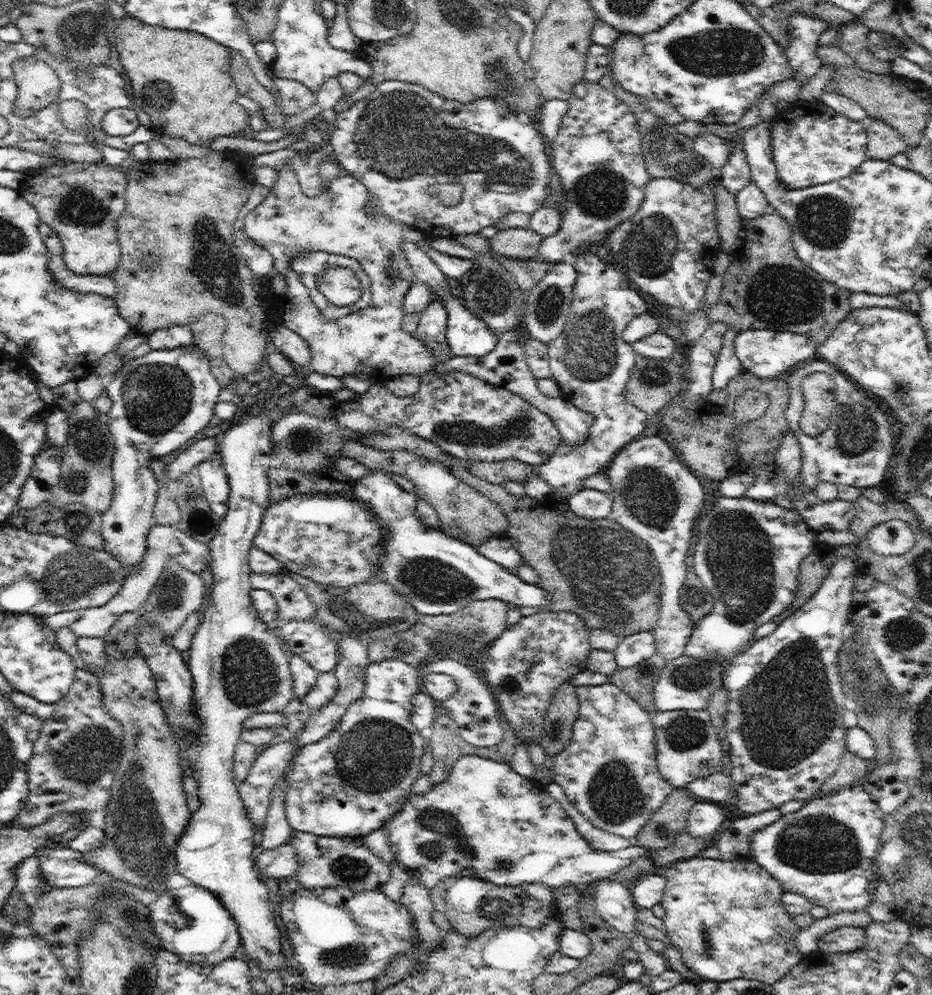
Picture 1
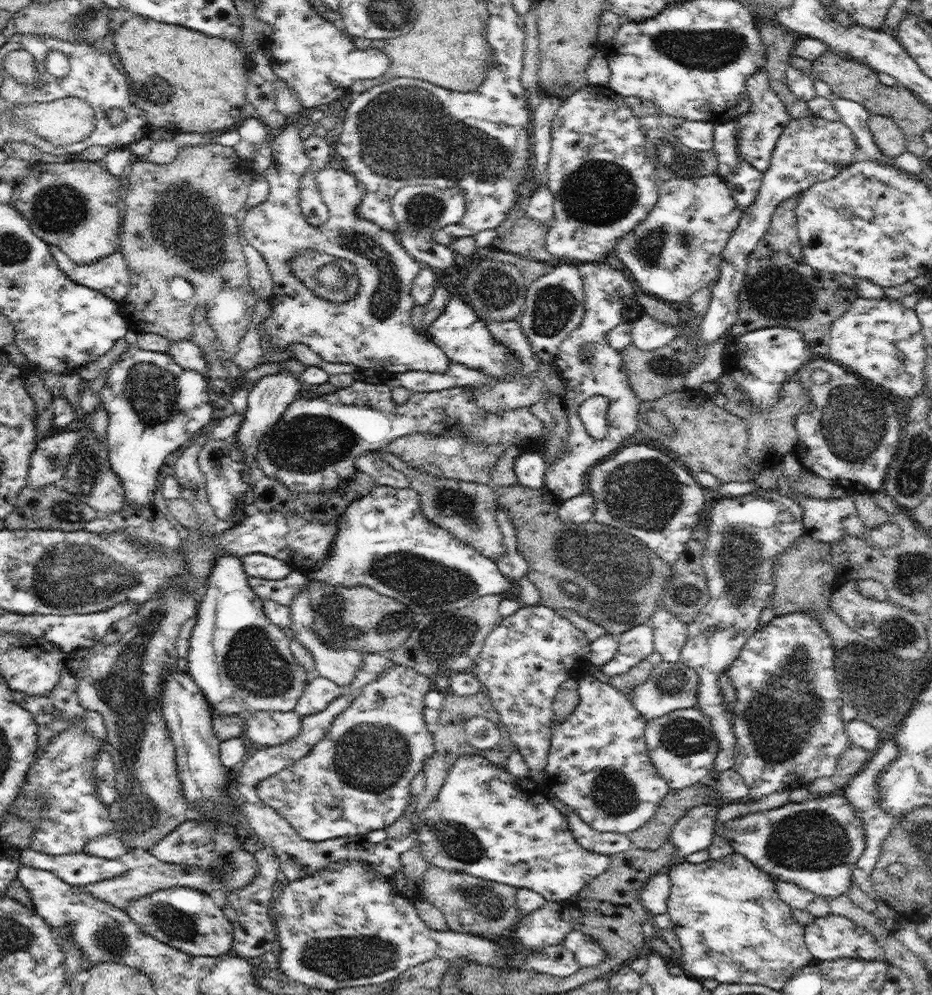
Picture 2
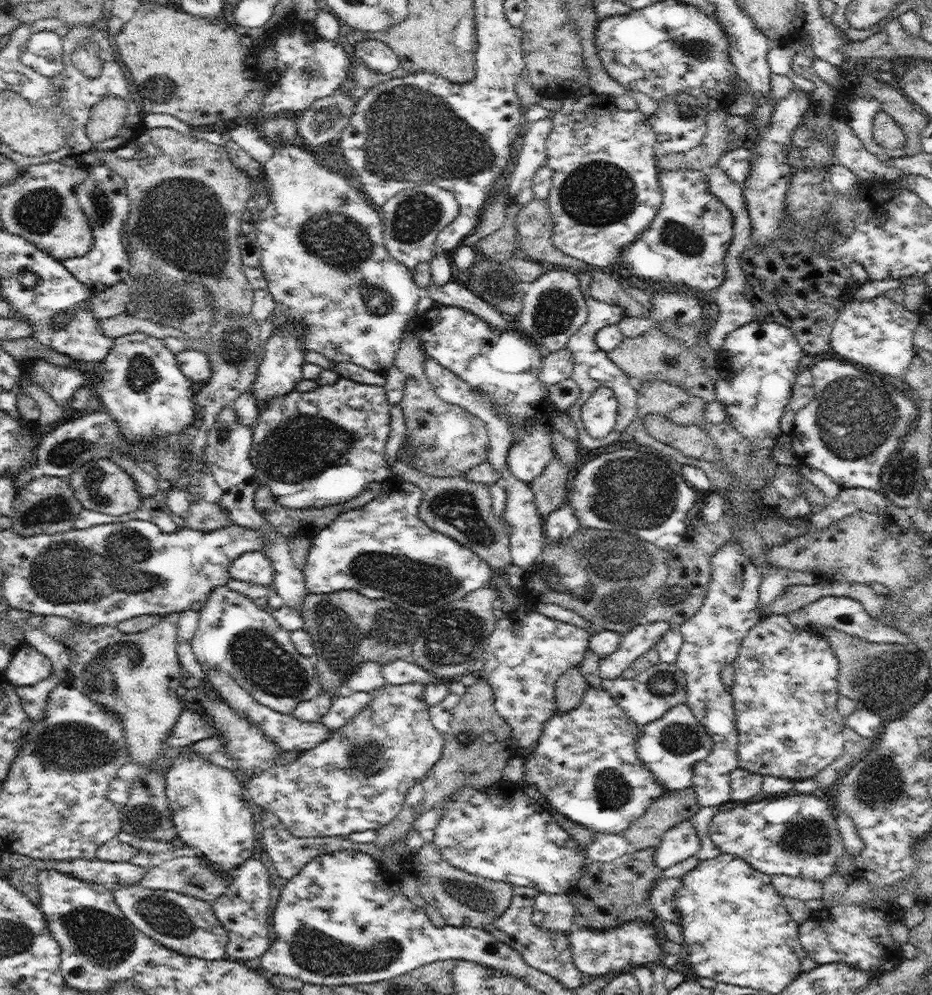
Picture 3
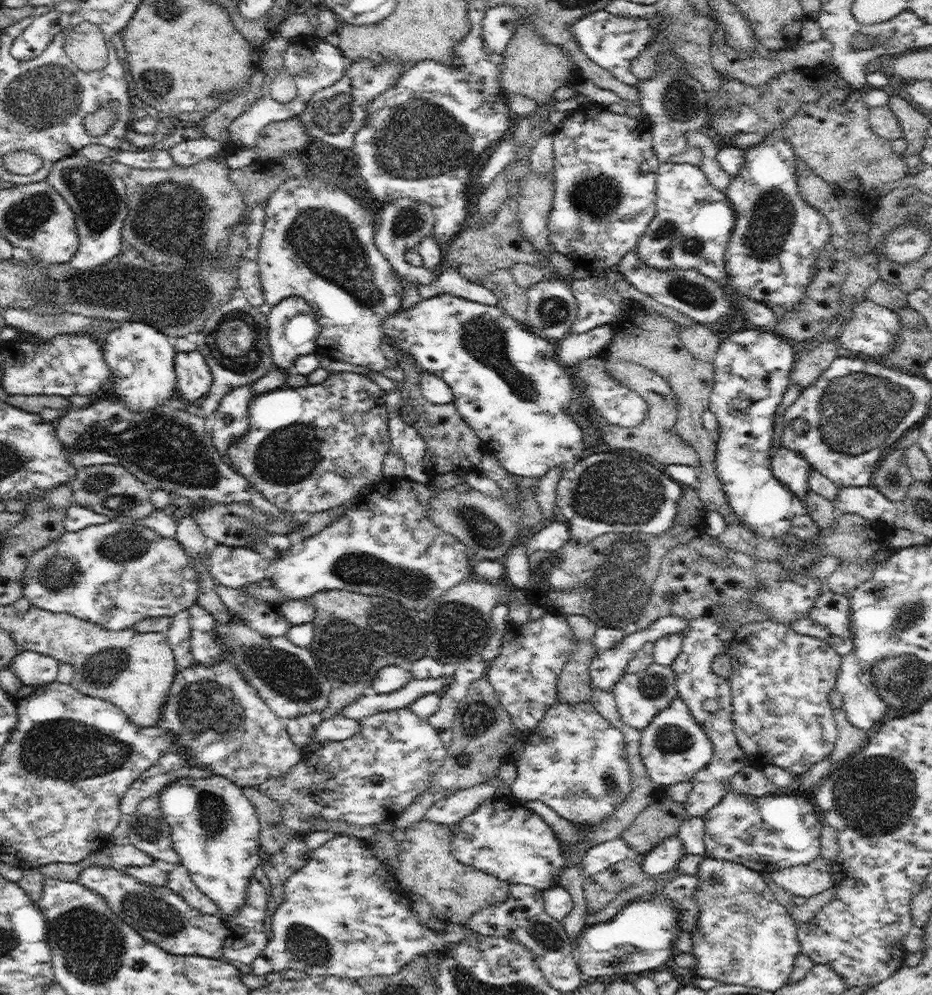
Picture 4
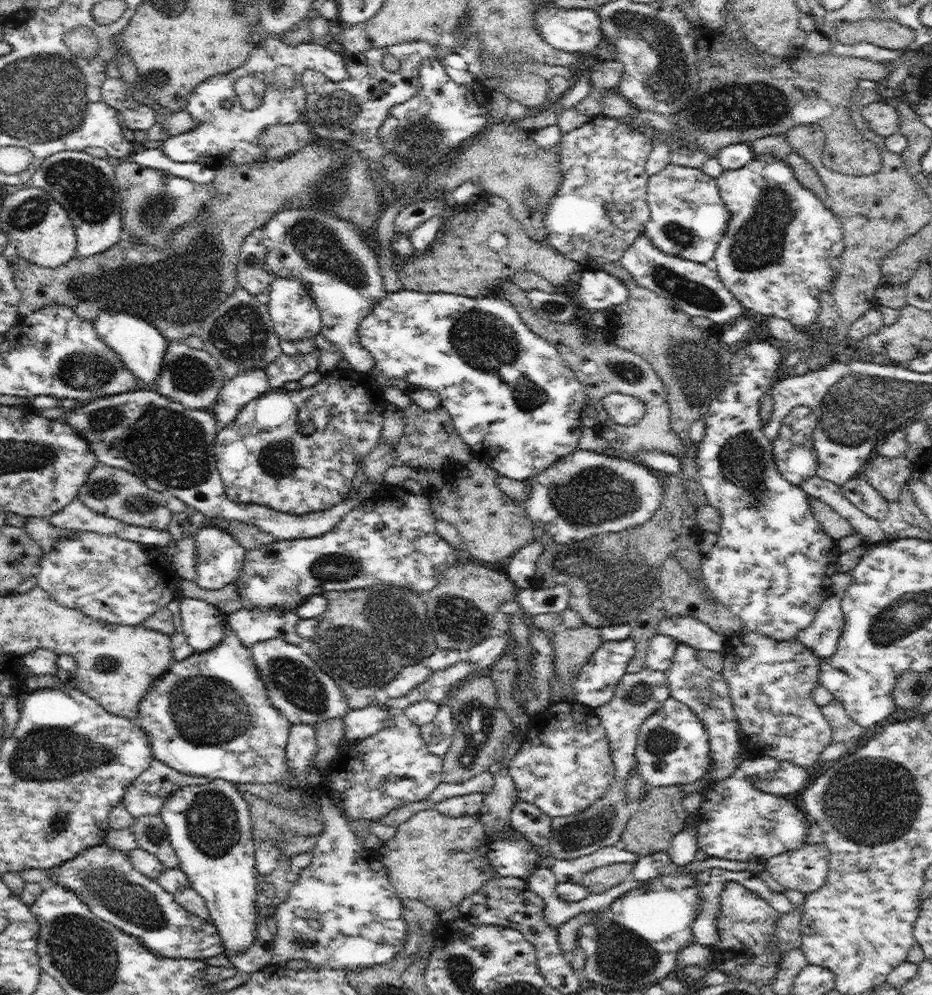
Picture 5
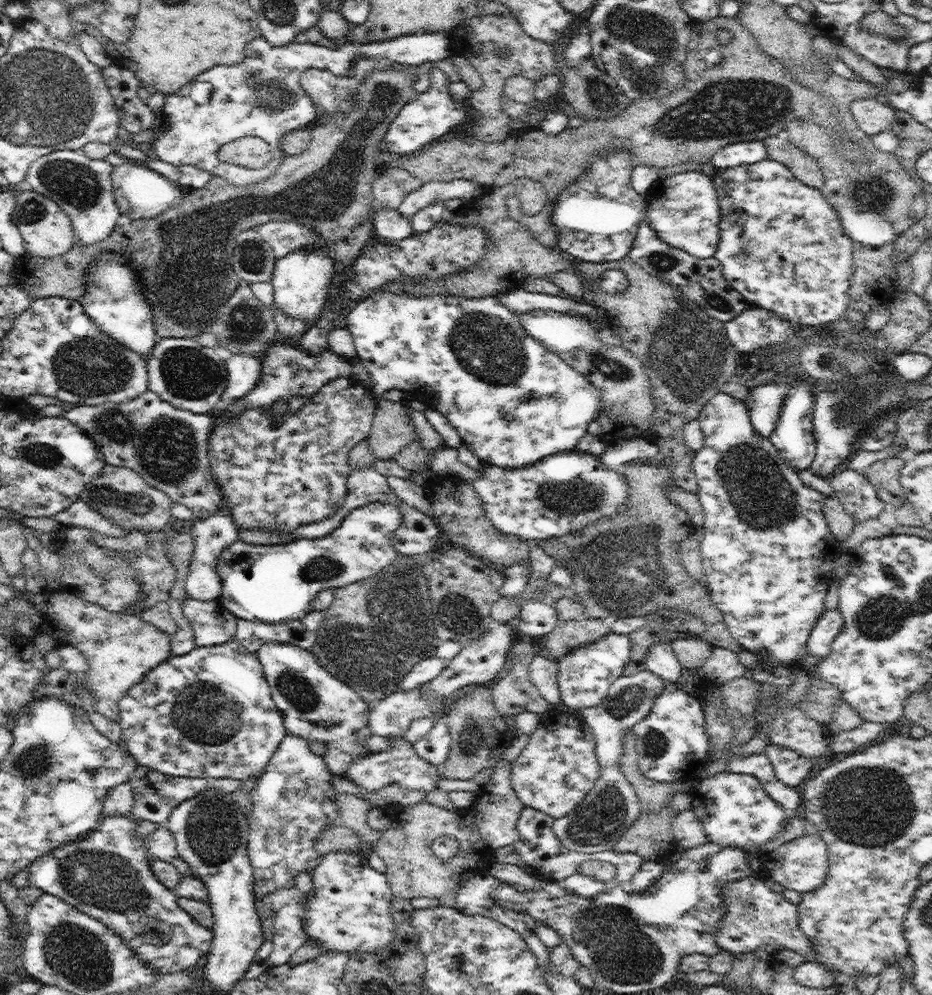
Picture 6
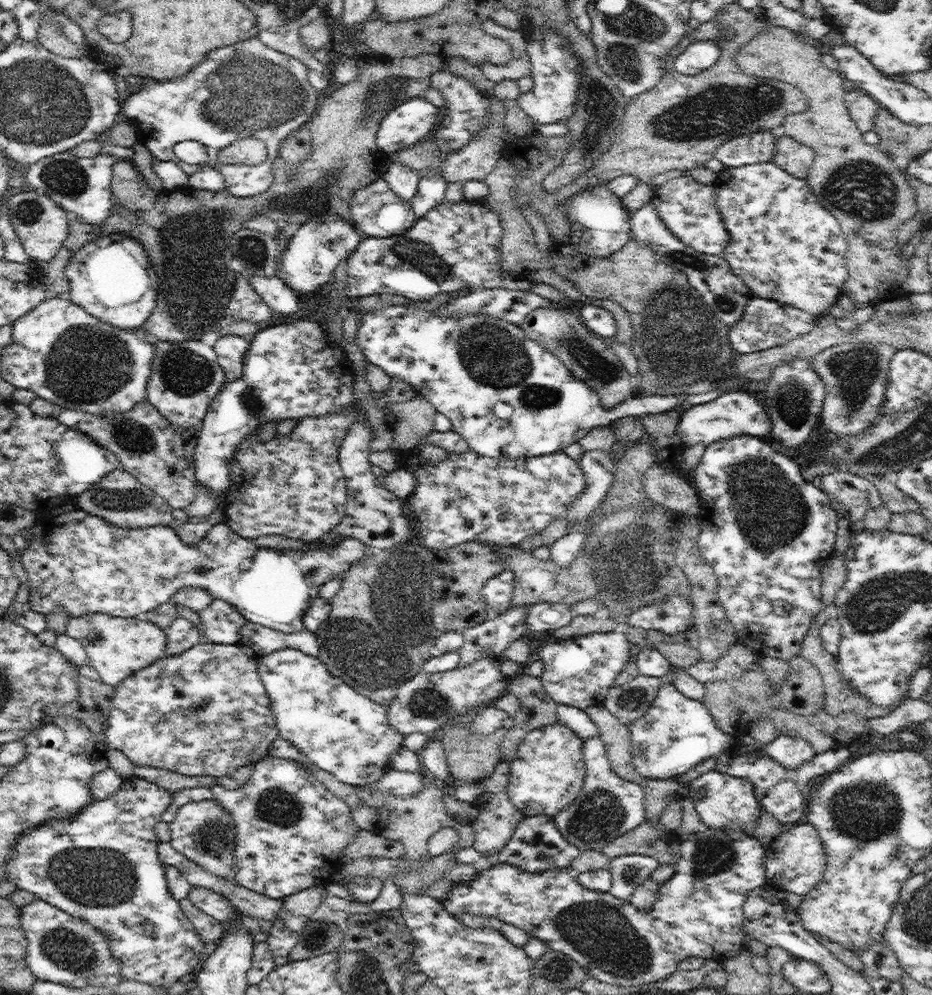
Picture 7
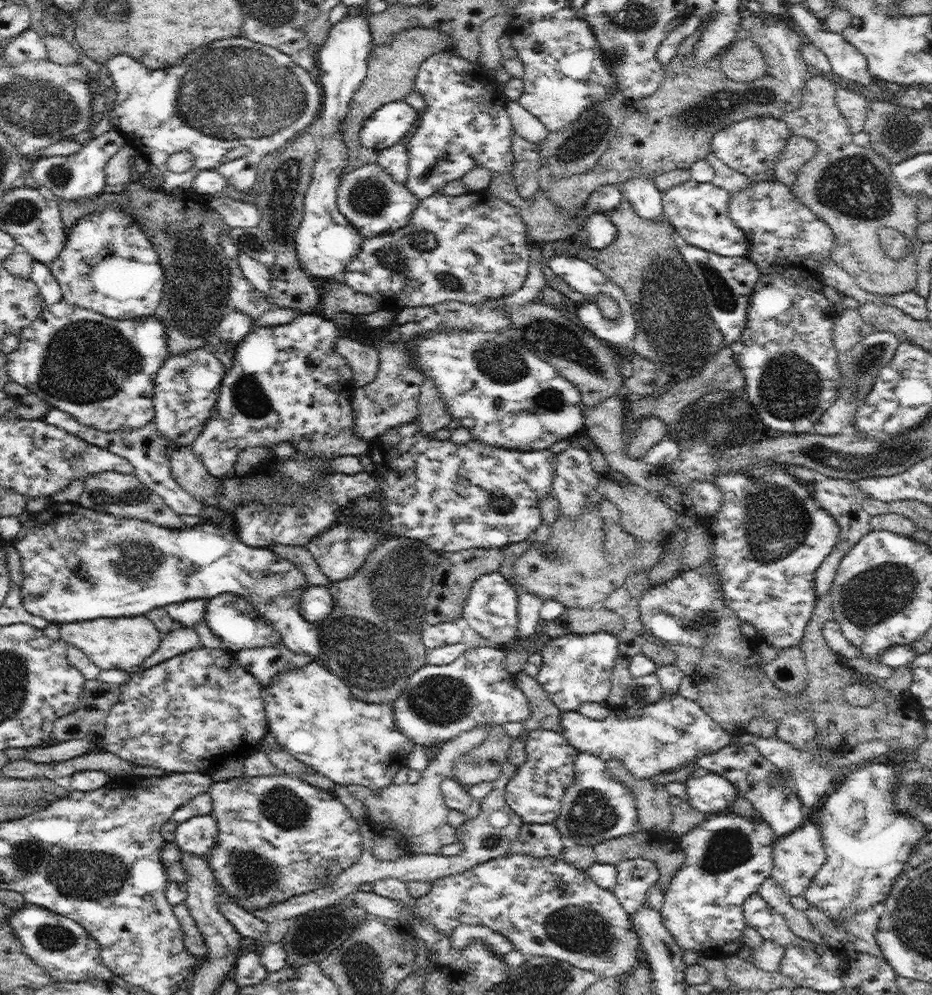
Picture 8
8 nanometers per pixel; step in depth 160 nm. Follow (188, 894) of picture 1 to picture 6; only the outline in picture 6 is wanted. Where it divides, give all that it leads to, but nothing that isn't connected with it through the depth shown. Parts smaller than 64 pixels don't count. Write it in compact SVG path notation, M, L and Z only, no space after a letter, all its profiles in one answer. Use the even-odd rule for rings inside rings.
M133 810L130 814L106 814L103 815L103 818L99 821L99 825L96 830L92 830L87 834L83 834L77 840L73 840L68 844L62 844L57 846L50 854L46 856L38 857L34 862L31 863L26 870L28 874L28 880L32 886L35 886L37 889L42 889L44 893L53 894L55 897L61 898L63 901L68 902L69 905L75 906L78 910L89 914L92 918L95 918L96 921L102 922L104 926L116 933L130 949L133 950L133 953L137 954L137 957L140 957L142 961L145 962L145 965L153 970L153 973L156 975L161 974L170 974L175 973L181 970L186 970L195 966L196 962L210 952L210 947L212 946L213 933L212 930L204 928L201 926L194 918L192 918L178 903L177 903L177 894L168 889L165 884L162 884L156 877L155 874L151 871L151 859L147 855L145 839L140 838L135 831L135 826L140 822L138 818L135 817Z

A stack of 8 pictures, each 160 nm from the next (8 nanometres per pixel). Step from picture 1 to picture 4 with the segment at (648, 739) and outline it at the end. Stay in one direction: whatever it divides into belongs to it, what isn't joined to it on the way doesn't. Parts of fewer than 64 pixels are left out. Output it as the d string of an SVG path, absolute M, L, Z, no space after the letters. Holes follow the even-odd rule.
M589 700L576 705L555 702L548 708L541 725L523 739L524 751L515 761L516 780L510 786L513 797L521 803L540 801L570 822L593 826L600 820L612 816L616 807L630 795L632 775L625 751L625 736L596 712Z

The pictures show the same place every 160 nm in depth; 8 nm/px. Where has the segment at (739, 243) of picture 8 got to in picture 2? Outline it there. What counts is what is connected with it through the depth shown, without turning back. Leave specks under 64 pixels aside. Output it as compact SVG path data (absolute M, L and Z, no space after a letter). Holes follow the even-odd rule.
M717 174L696 179L672 178L662 181L660 196L656 206L632 234L626 234L616 244L615 252L624 266L637 281L638 289L646 294L654 294L659 300L670 303L684 303L697 290L715 282L720 274L721 252L738 227L742 211L728 189L726 182Z

